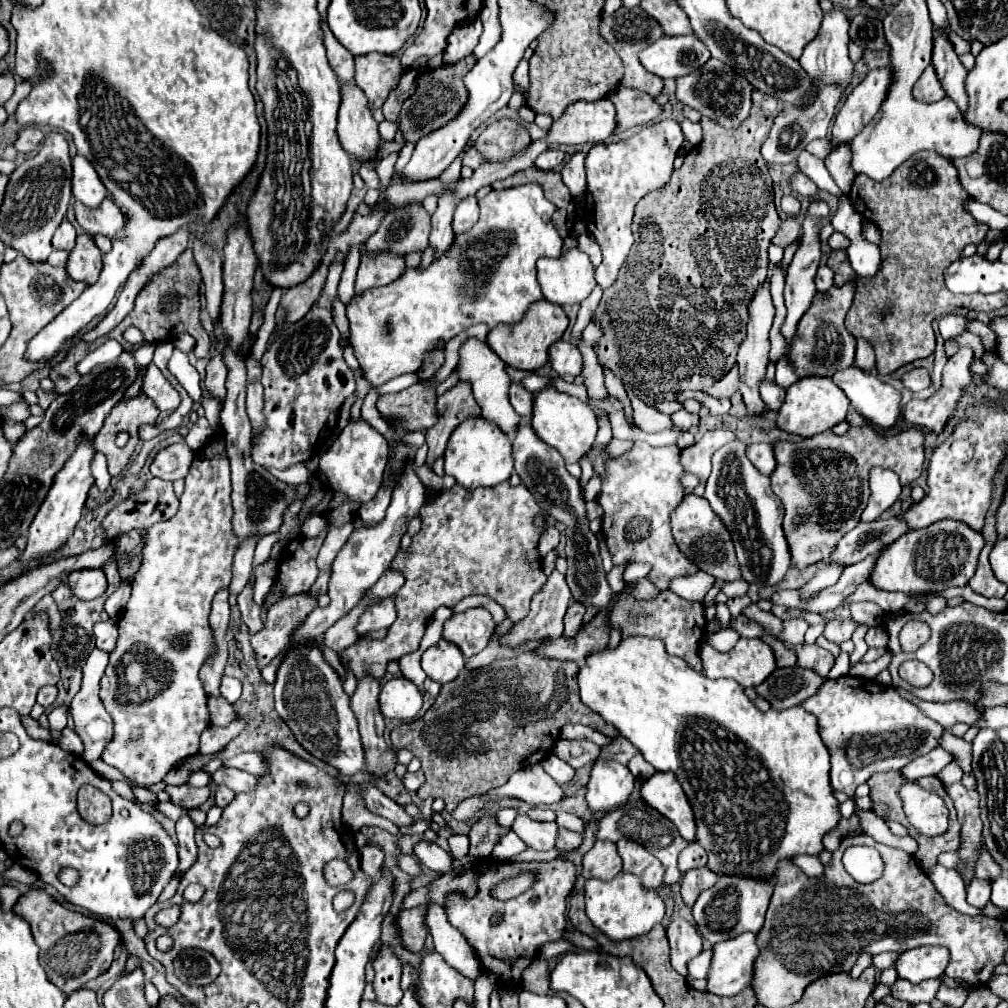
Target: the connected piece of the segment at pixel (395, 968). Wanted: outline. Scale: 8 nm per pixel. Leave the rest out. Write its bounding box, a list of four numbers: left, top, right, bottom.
[373,946,403,1006]

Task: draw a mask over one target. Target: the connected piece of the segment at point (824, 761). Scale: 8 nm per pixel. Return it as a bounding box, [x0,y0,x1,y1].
[579,638,841,882]

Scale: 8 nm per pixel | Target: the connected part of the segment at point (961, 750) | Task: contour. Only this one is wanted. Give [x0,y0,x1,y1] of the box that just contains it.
[941,732,971,774]

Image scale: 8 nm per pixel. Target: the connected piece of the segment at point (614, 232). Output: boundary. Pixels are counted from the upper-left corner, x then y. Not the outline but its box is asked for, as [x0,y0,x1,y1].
[585,120,683,288]

